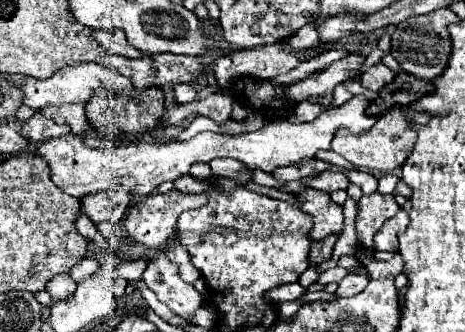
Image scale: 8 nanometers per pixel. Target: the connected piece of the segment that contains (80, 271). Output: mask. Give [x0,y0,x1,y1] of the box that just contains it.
[70,257,98,283]

